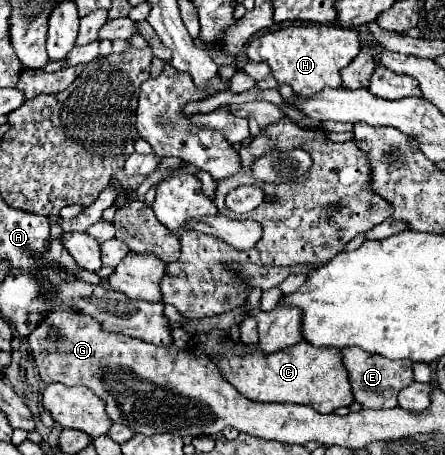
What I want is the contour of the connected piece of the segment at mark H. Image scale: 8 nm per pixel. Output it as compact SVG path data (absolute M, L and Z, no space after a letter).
M336 25L284 27L280 31L262 33L248 45L252 61L266 61L278 83L286 83L298 95L314 95L324 87L340 87L340 69L344 69L360 53L360 35L356 29L340 29Z

